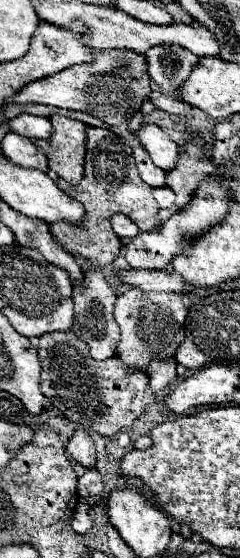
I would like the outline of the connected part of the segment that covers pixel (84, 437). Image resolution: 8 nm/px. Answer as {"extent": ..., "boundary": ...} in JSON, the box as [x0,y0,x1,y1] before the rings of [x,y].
{"extent":[67,428,95,468],"boundary":[[[77,428],[73,432],[73,436],[71,436],[69,444],[67,444],[67,452],[75,462],[79,462],[79,464],[83,464],[87,468],[95,466],[95,444],[93,444],[93,438],[91,438],[91,434],[87,430]]]}

